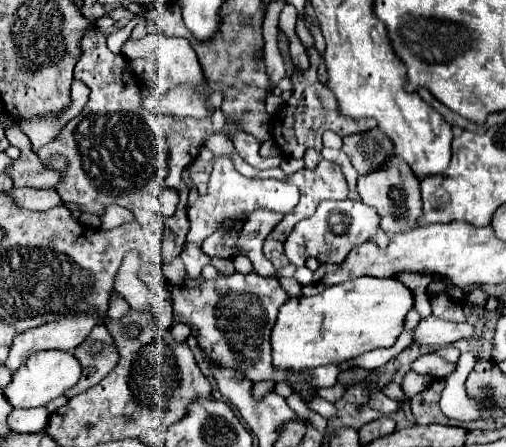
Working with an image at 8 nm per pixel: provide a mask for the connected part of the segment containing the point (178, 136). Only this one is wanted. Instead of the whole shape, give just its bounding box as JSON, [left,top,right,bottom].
[39,27,213,255]

